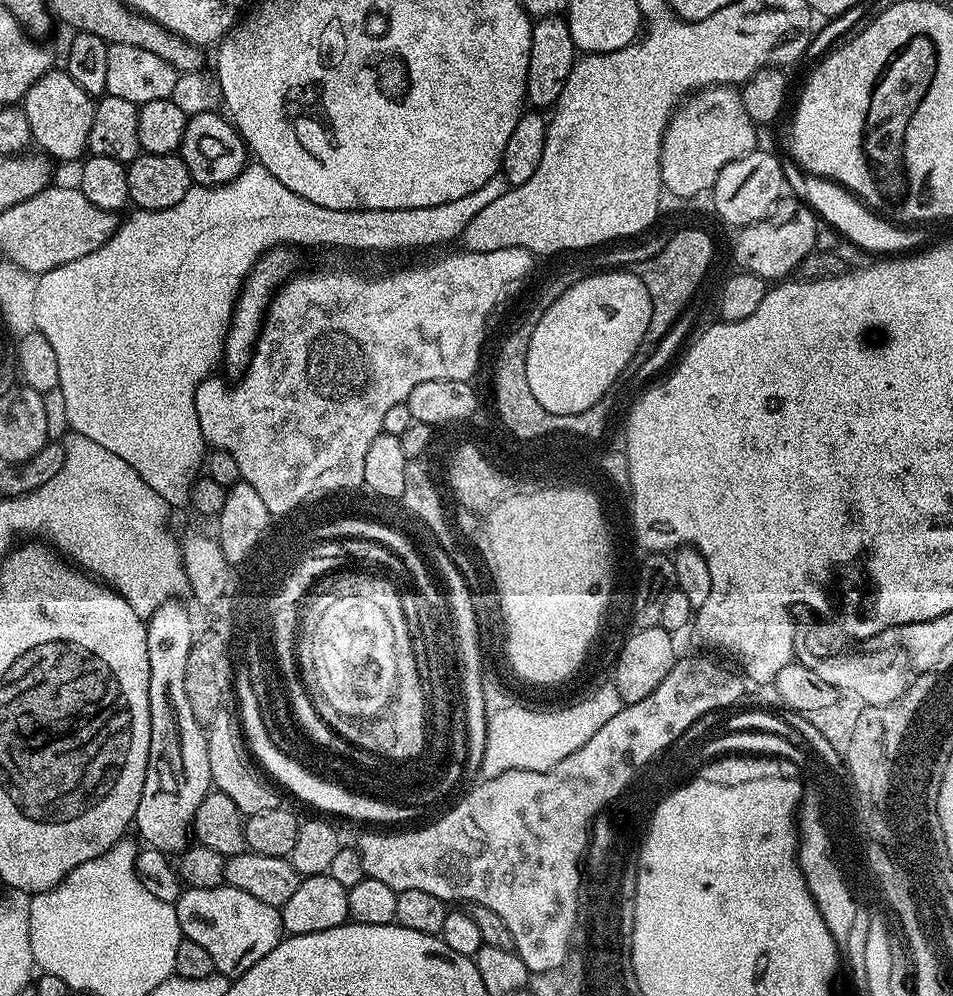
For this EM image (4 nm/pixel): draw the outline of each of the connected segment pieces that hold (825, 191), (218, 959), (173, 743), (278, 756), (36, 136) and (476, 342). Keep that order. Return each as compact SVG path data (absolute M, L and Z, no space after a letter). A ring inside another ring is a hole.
M780 164L784 171L784 179L791 195L795 199L803 200L817 217L827 227L833 228L845 241L853 240L860 248L876 254L908 254L919 249L925 243L926 233L910 224L896 222L894 216L884 212L868 212L868 202L862 200L851 188L842 188L836 182L822 182L820 176L800 176L792 164ZM921 243L921 244L920 244Z
M219 886L210 889L189 887L181 891L175 902L180 930L185 940L198 942L214 958L216 972L221 976L235 978L254 962L262 962L285 935L280 909L246 894L246 890Z
M173 598L168 600L162 606L158 606L158 610L154 610L154 614L147 617L146 627L146 650L150 658L150 754L148 755L148 765L146 766L146 782L142 786L142 798L138 798L138 810L136 811L136 819L134 821L135 831L140 831L139 839L143 841L149 848L157 848L158 851L165 854L180 854L189 847L190 833L193 831L193 820L195 812L202 805L203 799L209 794L212 788L212 775L210 774L210 757L206 755L206 738L204 737L206 728L198 718L194 718L194 710L190 710L190 698L186 698L186 662L190 658L190 650L192 649L192 632L191 632L191 614L181 603L179 599Z
M244 662L237 663L234 668L234 696L235 692L236 700L240 703L238 719L240 727L244 730L244 738L248 742L249 748L252 749L253 756L256 757L256 763L264 769L265 773L277 785L285 784L298 799L305 800L308 806L311 806L313 809L316 809L320 804L328 804L328 810L330 808L352 808L352 800L344 800L344 796L336 796L336 792L332 792L332 788L324 788L324 778L321 778L319 775L311 776L298 761L291 760L283 752L283 747L279 743L268 744L268 737L265 736L264 728L260 724L260 721L265 717L265 713L260 710L260 702L262 700L256 694L254 686L251 685L250 673Z
M53 70L38 78L38 82L34 82L24 95L22 107L26 122L30 122L35 147L43 155L56 162L76 159L79 161L88 152L96 100L86 94L86 90L82 90L82 86L78 86L78 82L74 82L74 78L70 78L67 71Z
M507 249L489 252L457 250L449 256L440 256L429 264L416 264L405 272L396 272L393 276L367 276L364 272L308 272L305 276L293 275L287 284L281 284L280 291L273 296L250 366L238 383L228 389L229 381L213 374L196 387L194 406L198 410L198 426L204 435L205 445L230 453L234 462L238 462L242 480L255 488L273 516L278 518L299 511L304 504L322 499L327 492L344 492L347 488L356 487L359 489L364 482L370 442L374 442L374 438L378 438L383 432L383 419L390 406L405 403L410 390L414 390L414 386L419 386L422 382L473 379L472 375L480 364L480 347L484 344L484 327L488 324L488 315L495 310L500 295L515 280L520 280L533 271L528 257L524 252Z

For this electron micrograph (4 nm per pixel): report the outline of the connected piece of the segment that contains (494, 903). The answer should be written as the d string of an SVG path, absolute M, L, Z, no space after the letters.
M688 656L677 659L673 664L670 674L666 674L666 678L662 678L662 682L650 694L646 694L646 698L642 698L642 702L634 702L620 709L618 714L614 714L614 718L610 718L610 722L606 722L606 726L602 726L602 730L598 730L598 734L594 734L594 738L590 738L590 742L586 742L586 746L582 746L574 754L570 754L570 758L562 758L562 762L558 762L558 766L554 766L545 772L535 772L534 770L512 770L498 774L492 780L481 779L477 788L472 788L464 796L461 804L456 804L437 824L428 824L425 828L420 828L417 832L368 832L361 838L358 843L358 851L362 858L362 866L367 879L377 880L378 882L386 882L386 886L390 886L394 891L402 890L426 890L426 894L434 894L439 900L445 902L453 902L452 900L464 900L468 904L481 904L486 906L486 910L494 910L494 914L498 914L498 918L502 918L502 922L506 922L506 930L510 930L512 935L512 947L514 951L522 958L522 962L526 962L529 973L536 972L556 972L563 964L566 958L566 947L568 944L568 935L571 934L573 912L576 912L576 859L580 854L580 848L584 845L584 827L588 822L589 816L596 811L609 796L615 796L620 791L621 784L628 779L629 773L641 764L641 761L651 765L665 750L671 749L677 743L681 736L684 735L688 728L691 727L696 720L704 715L719 713L720 708L728 708L731 704L736 704L740 700L740 695L744 692L744 684L746 680L743 675L731 672L728 668L723 668L720 664L715 664L712 660L707 660L704 656Z

